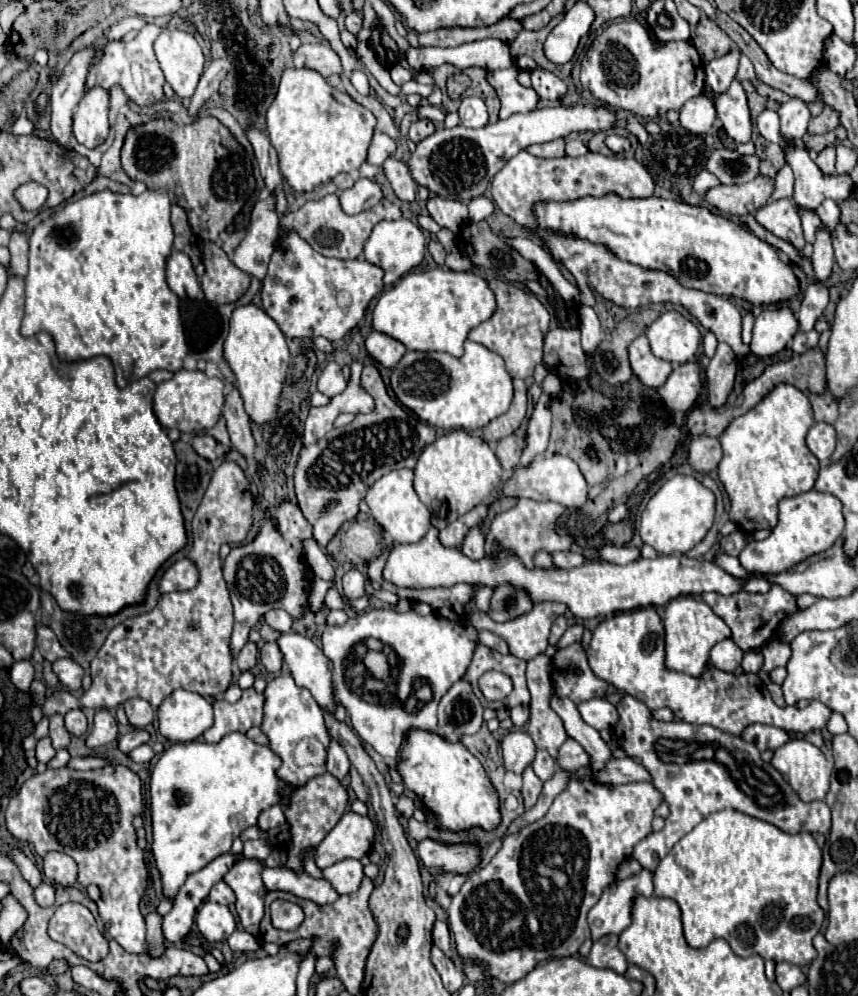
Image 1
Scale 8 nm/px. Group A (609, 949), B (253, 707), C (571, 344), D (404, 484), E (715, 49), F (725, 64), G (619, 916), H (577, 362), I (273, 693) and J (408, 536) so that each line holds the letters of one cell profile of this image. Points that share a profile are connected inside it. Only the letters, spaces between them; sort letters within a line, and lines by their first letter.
A
B
C H
D J
E
F
G
I

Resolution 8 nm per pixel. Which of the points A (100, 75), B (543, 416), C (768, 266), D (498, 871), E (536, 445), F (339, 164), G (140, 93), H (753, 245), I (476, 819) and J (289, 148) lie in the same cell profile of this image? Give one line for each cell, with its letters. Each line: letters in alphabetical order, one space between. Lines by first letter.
A G
B E
C H
D
F J
I

